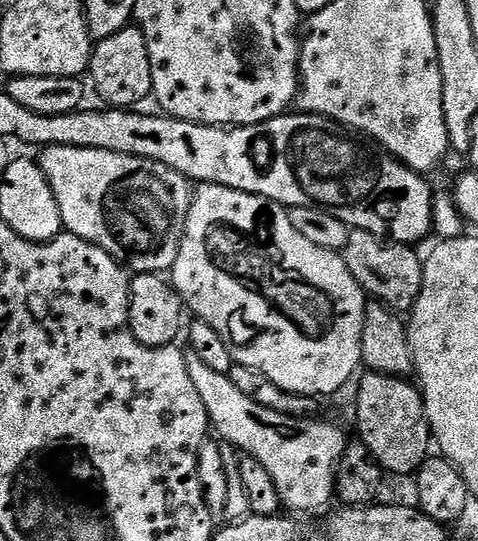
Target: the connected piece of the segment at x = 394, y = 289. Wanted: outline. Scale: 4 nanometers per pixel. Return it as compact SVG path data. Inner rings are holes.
M353 229L349 232L342 256L365 294L372 296L373 293L379 304L388 306L397 315L404 315L414 307L424 278L424 263L421 254L416 252L415 248L375 237L370 231Z

